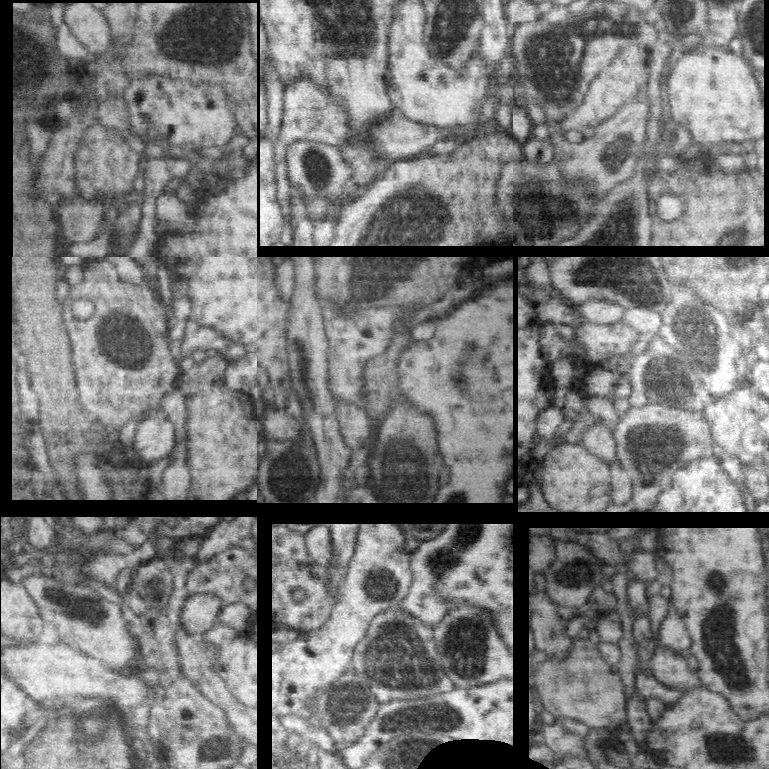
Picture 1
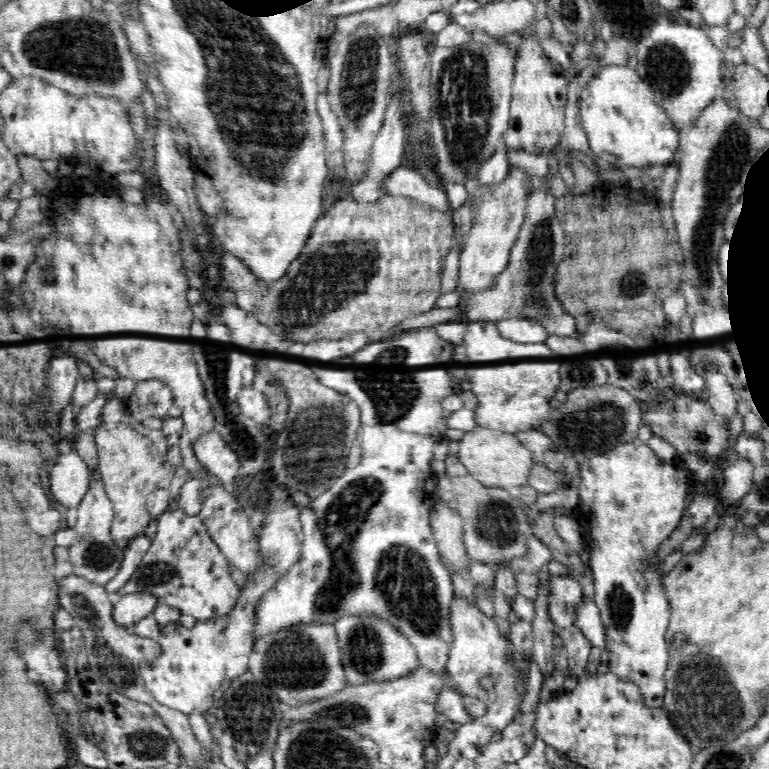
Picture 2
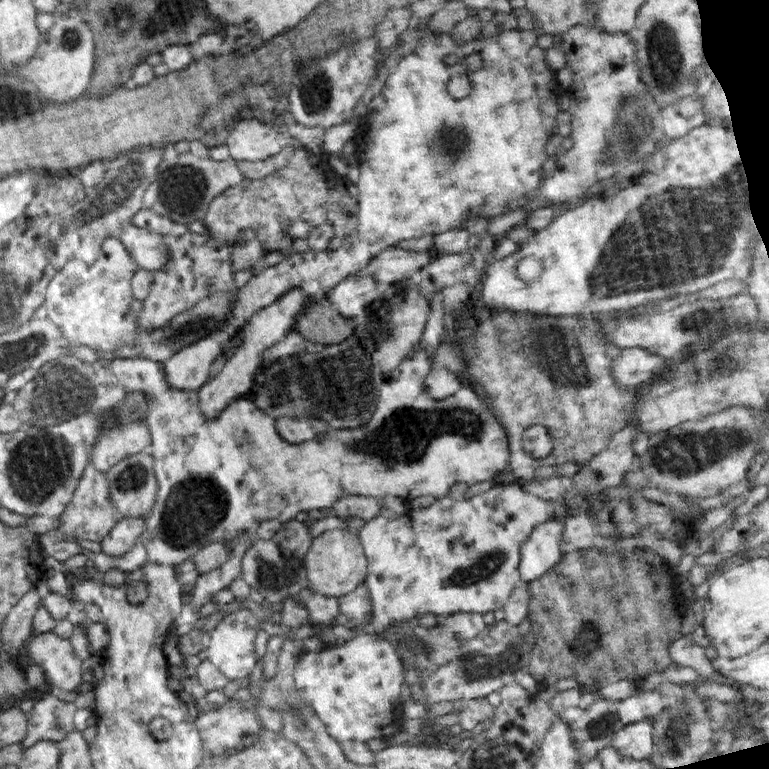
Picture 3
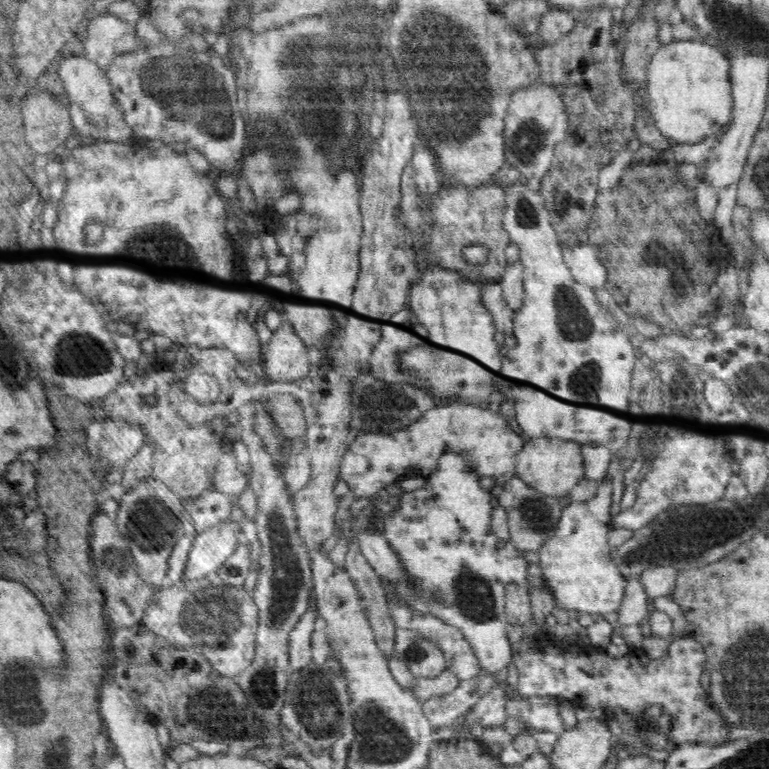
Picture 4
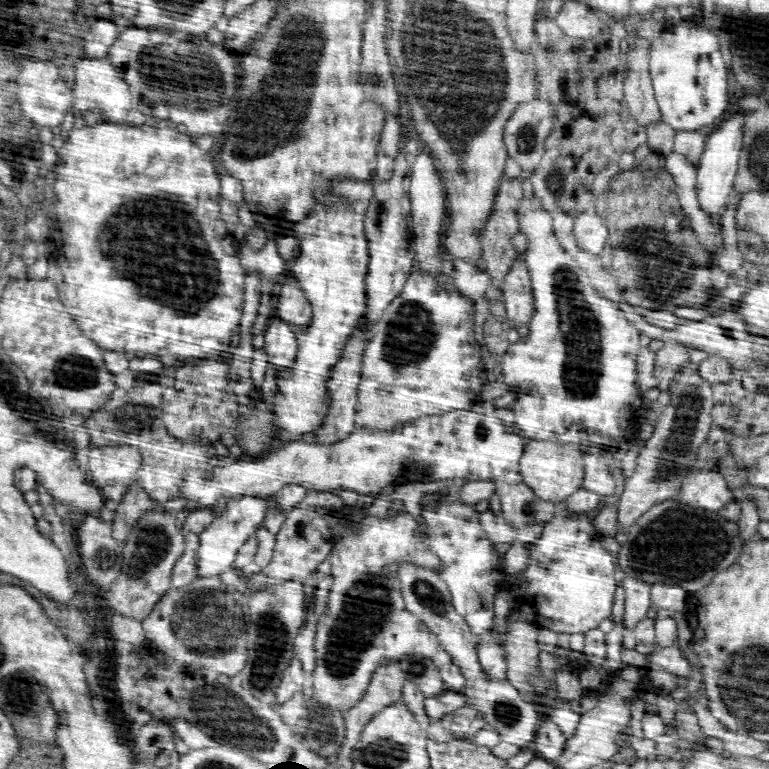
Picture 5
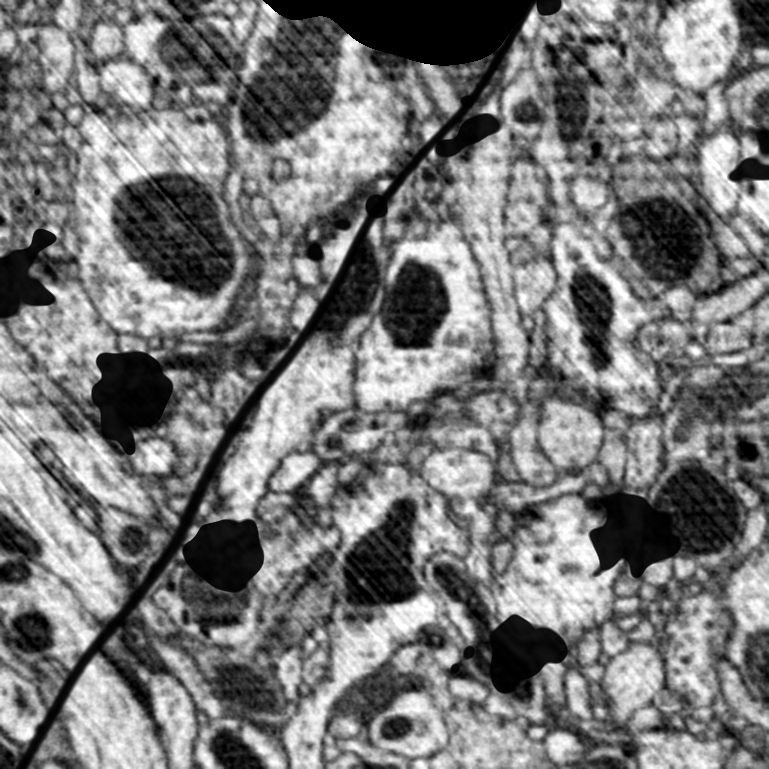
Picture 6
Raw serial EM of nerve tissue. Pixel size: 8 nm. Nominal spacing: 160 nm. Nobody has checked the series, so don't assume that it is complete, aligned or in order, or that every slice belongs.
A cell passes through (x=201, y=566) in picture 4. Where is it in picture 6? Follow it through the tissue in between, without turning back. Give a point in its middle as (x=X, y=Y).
(x=307, y=366)

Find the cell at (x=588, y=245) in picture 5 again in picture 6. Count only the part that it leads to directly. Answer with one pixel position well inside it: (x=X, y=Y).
(x=587, y=193)

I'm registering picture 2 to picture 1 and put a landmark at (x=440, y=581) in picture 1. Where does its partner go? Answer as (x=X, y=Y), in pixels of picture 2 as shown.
(x=337, y=549)

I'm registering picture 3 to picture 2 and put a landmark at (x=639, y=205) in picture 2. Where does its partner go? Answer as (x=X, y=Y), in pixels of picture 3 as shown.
(x=665, y=643)

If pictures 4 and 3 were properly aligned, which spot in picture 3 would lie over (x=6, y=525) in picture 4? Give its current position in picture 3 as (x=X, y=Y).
(x=142, y=54)

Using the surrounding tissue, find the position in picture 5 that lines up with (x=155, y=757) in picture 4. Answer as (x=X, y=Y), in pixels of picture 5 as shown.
(x=154, y=761)

